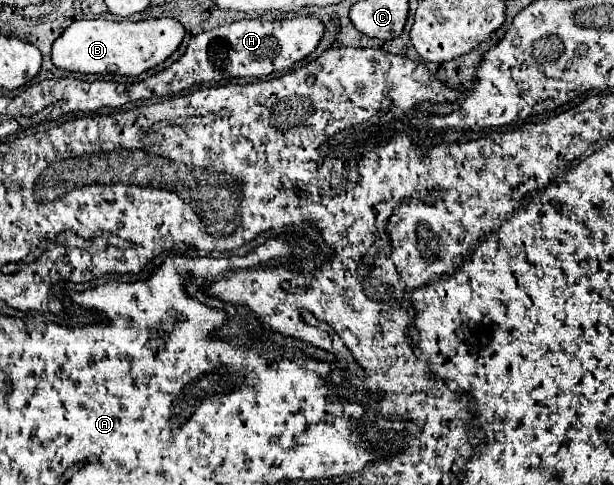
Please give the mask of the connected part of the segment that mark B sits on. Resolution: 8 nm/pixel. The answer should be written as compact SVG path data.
M173 18L149 20L81 20L73 22L51 46L51 60L59 70L81 74L139 76L169 58L183 40L183 26Z

